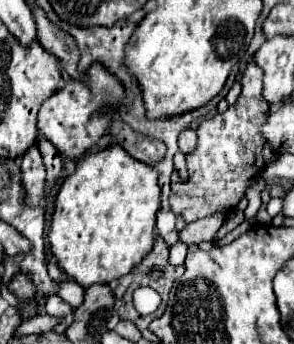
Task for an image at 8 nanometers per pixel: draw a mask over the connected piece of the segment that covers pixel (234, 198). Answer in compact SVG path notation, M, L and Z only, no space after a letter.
M250 63L242 77L242 93L236 105L228 107L226 113L216 113L210 119L204 119L198 129L198 143L192 153L186 155L186 177L180 177L178 171L172 173L172 195L170 207L174 213L184 215L188 223L202 219L218 209L234 209L244 197L244 191L252 177L264 169L262 149L264 137L260 133L262 125L268 119L270 105L262 97L264 75L256 63Z

